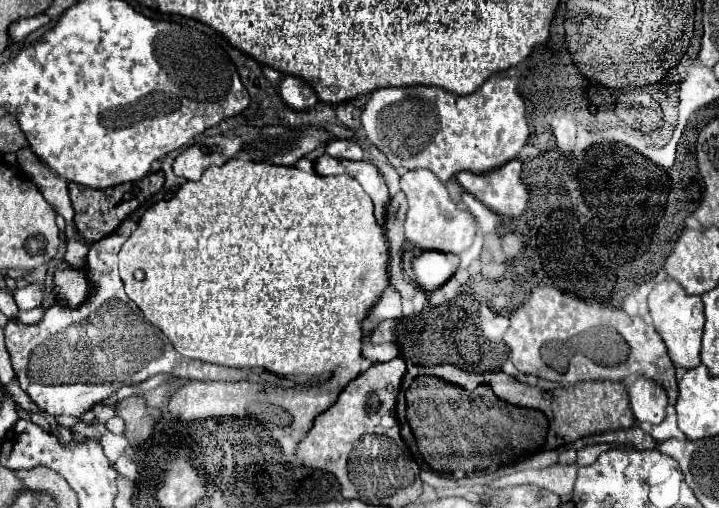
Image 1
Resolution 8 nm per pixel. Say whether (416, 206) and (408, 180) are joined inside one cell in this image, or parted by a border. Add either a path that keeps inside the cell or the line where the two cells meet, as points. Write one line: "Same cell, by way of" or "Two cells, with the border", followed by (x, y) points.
Same cell, by way of (423, 200)

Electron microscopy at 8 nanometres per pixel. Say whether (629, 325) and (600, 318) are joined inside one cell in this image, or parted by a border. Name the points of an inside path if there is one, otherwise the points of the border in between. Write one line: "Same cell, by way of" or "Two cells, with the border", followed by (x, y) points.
Same cell, by way of (614, 317)

